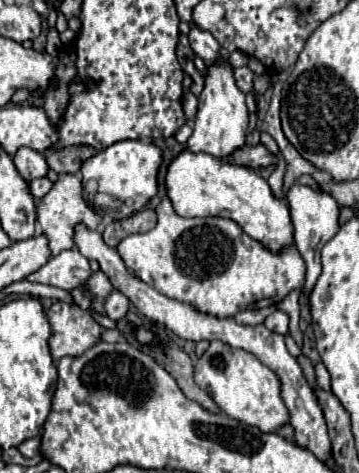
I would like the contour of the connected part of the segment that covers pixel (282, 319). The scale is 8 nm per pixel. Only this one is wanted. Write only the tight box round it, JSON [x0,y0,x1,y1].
[264,310,288,334]

